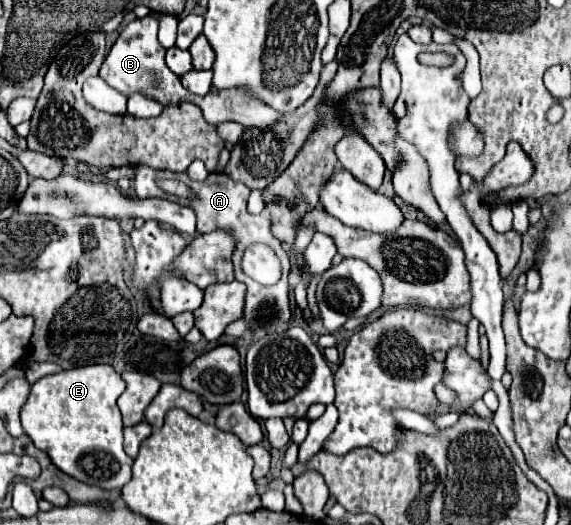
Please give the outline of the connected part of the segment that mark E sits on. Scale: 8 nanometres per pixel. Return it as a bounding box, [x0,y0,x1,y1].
[21,365,133,489]

